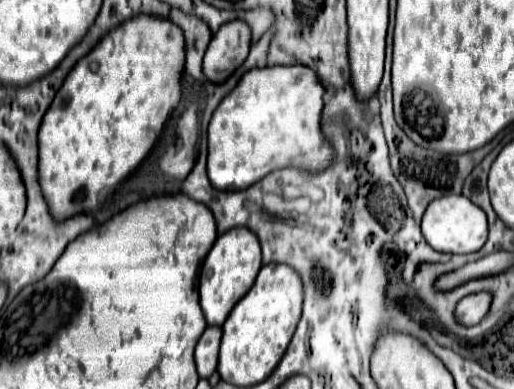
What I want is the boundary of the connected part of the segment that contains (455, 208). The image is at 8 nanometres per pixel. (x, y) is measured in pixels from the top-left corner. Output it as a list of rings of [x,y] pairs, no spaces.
[[[464,195],[438,197],[430,201],[430,205],[426,207],[426,213],[422,217],[422,235],[428,241],[428,245],[436,251],[444,251],[444,253],[478,251],[488,237],[486,213]]]

